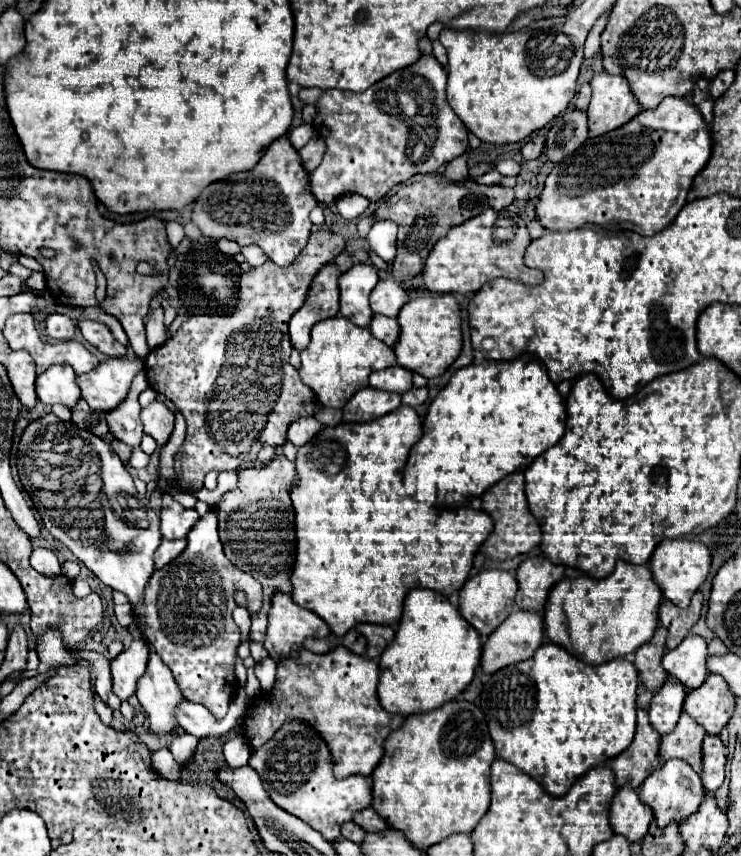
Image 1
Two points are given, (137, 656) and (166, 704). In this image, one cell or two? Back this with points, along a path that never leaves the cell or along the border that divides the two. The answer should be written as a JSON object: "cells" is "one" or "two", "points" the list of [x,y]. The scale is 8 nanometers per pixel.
{"cells":"two","points":[[136,693],[138,680],[144,675],[144,672],[146,671],[146,666],[151,651]]}

